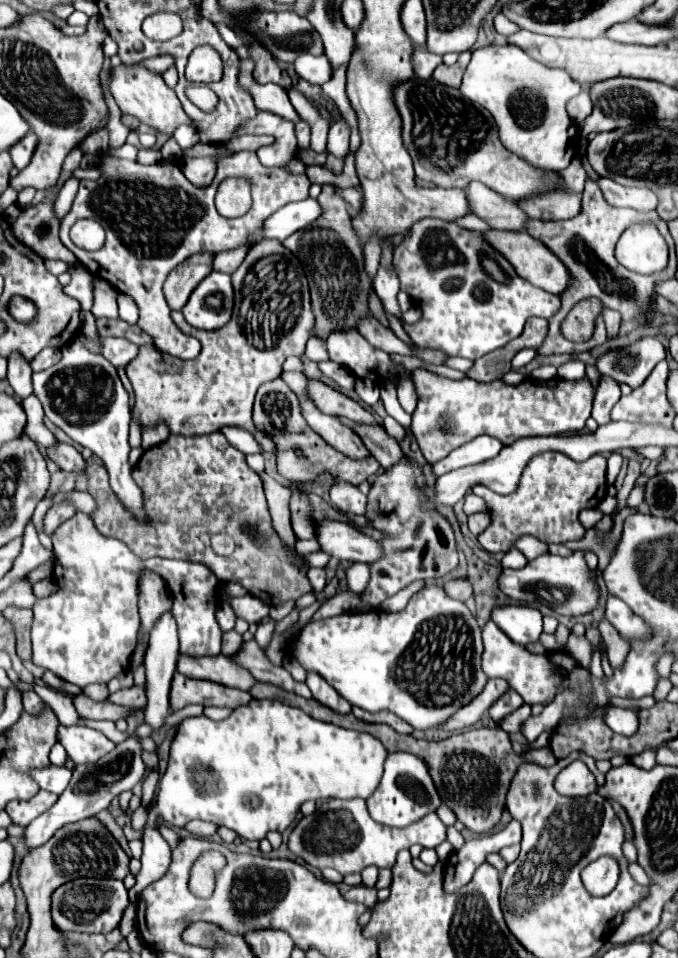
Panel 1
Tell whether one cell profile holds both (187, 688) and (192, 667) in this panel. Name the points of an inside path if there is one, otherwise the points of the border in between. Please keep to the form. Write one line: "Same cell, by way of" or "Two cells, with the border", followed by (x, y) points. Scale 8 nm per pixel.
Two cells, with the border (177, 671), (188, 678), (216, 682), (216, 684), (222, 684), (222, 686), (249, 692)

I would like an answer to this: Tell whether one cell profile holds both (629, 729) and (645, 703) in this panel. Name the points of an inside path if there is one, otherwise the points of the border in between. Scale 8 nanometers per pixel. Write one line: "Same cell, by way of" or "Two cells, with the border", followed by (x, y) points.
Two cells, with the border (610, 703), (611, 705), (617, 707), (639, 710)

